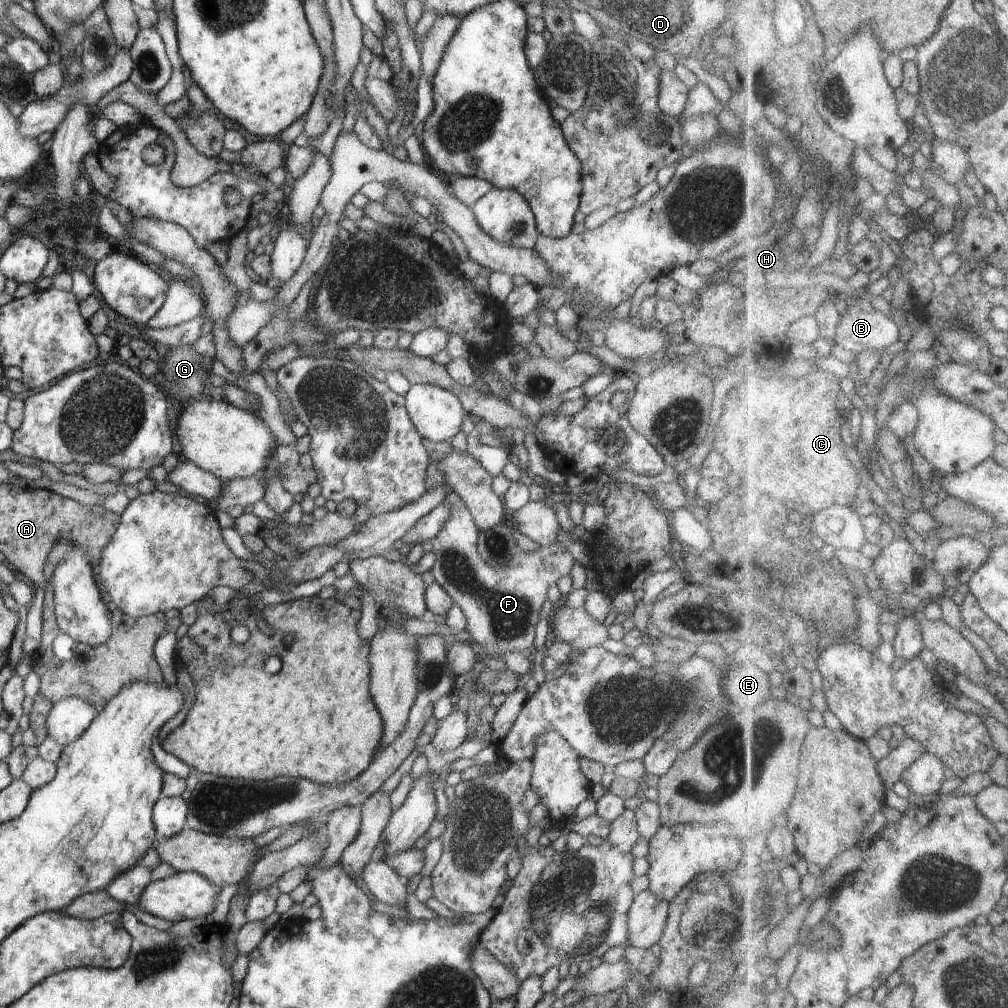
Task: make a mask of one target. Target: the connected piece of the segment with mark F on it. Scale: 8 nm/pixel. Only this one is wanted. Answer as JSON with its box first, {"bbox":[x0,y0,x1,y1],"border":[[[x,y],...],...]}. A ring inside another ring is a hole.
{"bbox":[430,490,579,659],"border":[[[452,490],[442,504],[450,508],[450,516],[433,538],[436,560],[430,571],[466,616],[466,630],[476,652],[482,658],[502,659],[506,653],[533,649],[536,624],[549,608],[548,588],[579,568],[572,553],[561,542],[534,552],[517,548],[508,564],[492,568],[478,552],[479,530],[462,498]]]}

